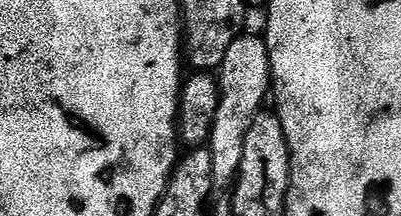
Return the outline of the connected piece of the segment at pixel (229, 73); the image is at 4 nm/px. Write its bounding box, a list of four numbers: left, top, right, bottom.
[208,33,271,189]

